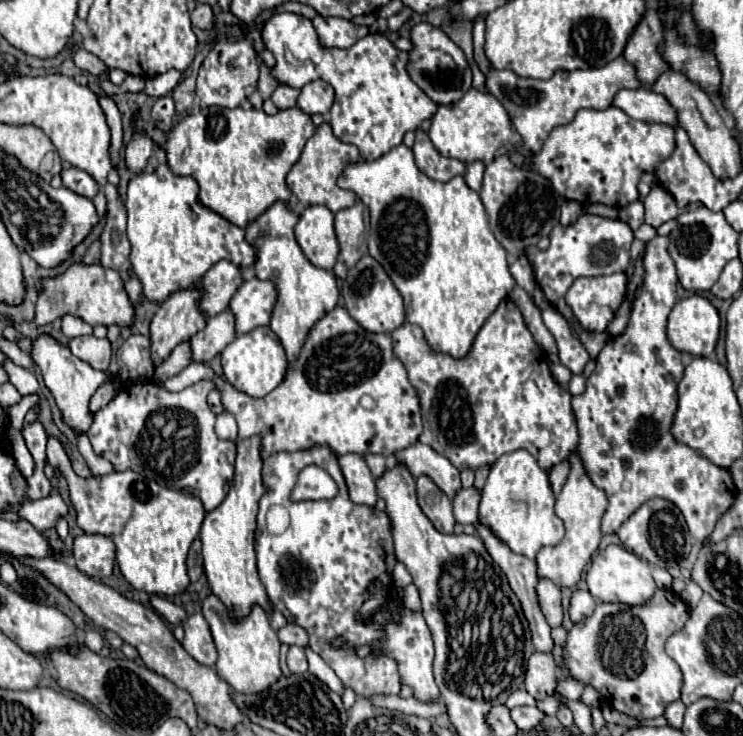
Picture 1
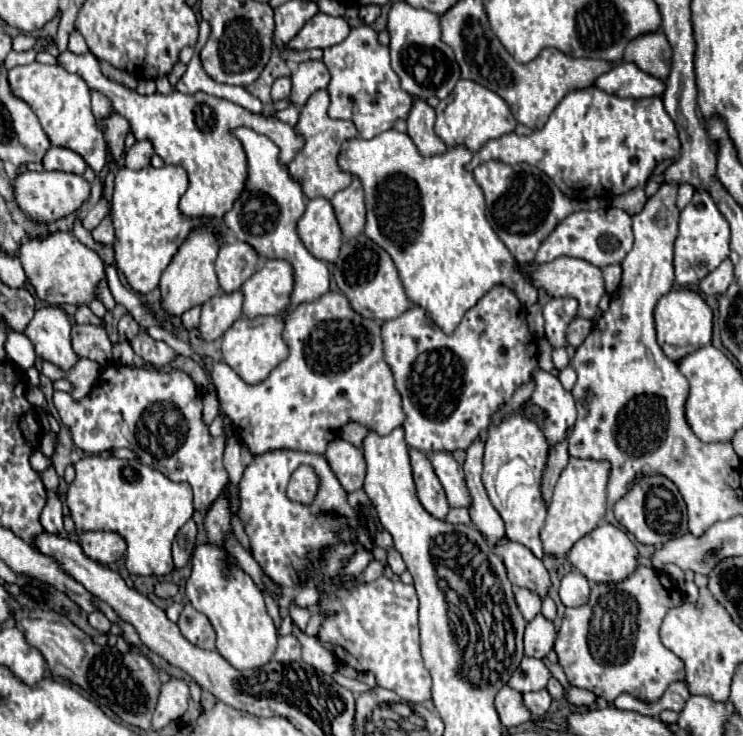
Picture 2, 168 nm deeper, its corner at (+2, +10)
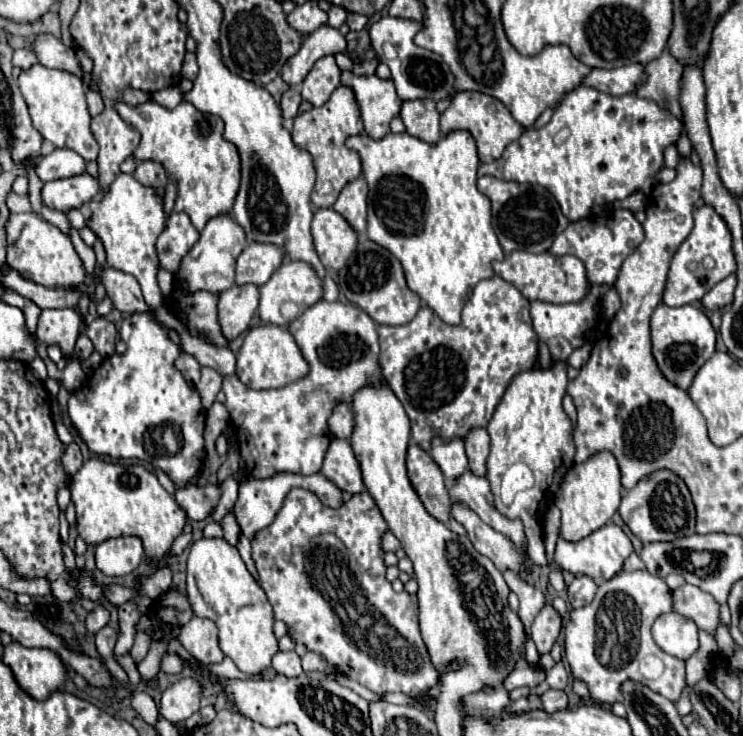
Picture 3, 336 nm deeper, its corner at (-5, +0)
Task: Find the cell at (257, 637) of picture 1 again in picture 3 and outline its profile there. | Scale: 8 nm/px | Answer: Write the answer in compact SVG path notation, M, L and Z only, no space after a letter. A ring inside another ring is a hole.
M201 538L193 542L189 560L187 560L187 598L195 612L195 616L209 618L219 628L219 646L225 656L229 656L235 666L245 674L263 674L271 668L271 658L279 652L277 638L273 634L273 610L271 604L263 592L263 588L253 580L253 576L247 572L245 562L241 560L235 546L229 546L225 540L217 538Z

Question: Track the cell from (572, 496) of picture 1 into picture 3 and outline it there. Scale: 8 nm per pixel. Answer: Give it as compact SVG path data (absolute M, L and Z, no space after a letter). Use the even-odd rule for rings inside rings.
M599 452L593 454L587 462L571 466L559 490L555 492L555 504L561 510L561 538L567 542L579 542L611 522L611 516L619 510L621 504L621 482L615 456Z

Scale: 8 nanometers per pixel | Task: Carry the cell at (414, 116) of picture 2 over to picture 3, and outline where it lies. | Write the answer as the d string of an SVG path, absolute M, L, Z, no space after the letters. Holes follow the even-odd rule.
M403 102L401 112L401 120L411 136L417 136L427 144L439 142L441 130L435 102Z

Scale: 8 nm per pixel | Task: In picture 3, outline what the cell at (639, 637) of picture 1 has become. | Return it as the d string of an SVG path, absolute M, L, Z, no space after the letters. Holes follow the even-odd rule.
M647 570L637 572L621 572L611 582L603 582L597 588L597 594L589 606L571 612L571 620L565 626L565 656L571 666L571 674L575 680L583 680L591 692L591 698L599 704L615 704L623 702L621 686L627 680L639 682L653 692L665 696L671 702L677 702L681 690L685 688L685 662L663 652L651 634L653 622L661 616L673 612L673 596L663 578L649 574Z

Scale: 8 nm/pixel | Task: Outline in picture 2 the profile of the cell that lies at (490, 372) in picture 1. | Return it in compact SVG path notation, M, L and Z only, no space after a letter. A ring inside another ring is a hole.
M498 284L492 290L488 290L462 318L460 326L454 334L446 336L428 316L428 312L420 306L412 306L402 316L394 320L386 320L382 324L382 340L384 340L384 360L390 366L396 382L396 390L402 398L402 408L406 414L404 430L406 430L406 442L408 446L422 450L426 454L446 450L452 452L456 448L466 450L474 438L478 438L490 424L490 418L496 410L500 410L506 400L512 398L514 390L528 382L530 374L536 378L536 388L530 398L530 402L538 404L544 410L542 428L548 438L548 442L554 446L556 442L566 438L566 430L574 426L576 422L576 406L574 398L568 390L562 388L560 380L552 376L550 372L538 370L538 348L534 342L534 336L528 330L526 324L526 312L516 298L516 294L504 286Z

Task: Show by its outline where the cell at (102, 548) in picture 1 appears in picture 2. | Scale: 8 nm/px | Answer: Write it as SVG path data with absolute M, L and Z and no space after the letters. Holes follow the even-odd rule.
M84 532L80 546L88 558L100 564L112 564L126 552L126 540L116 532Z

